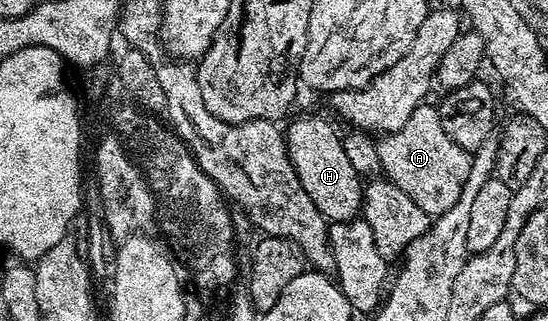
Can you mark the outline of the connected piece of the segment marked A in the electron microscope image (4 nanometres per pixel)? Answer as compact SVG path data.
M423 104L408 116L408 124L391 134L381 135L377 139L380 152L382 174L400 192L405 192L419 208L431 216L448 212L456 200L460 200L460 192L464 192L464 180L468 180L471 151L460 148L448 132L444 132L444 124L440 124L437 105Z

